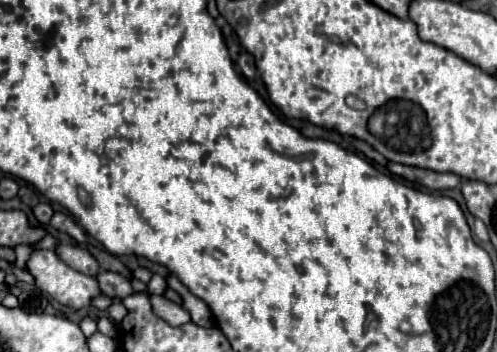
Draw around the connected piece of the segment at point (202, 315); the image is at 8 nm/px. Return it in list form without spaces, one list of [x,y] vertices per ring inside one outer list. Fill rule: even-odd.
[[[173,275],[167,279],[167,283],[169,283],[171,289],[175,289],[183,297],[183,307],[191,313],[191,321],[193,323],[197,323],[201,327],[213,327],[213,315],[211,315],[211,311],[209,311],[209,307],[207,307],[205,301],[201,301],[195,295],[191,295],[185,289],[185,285],[177,277],[173,277]]]

